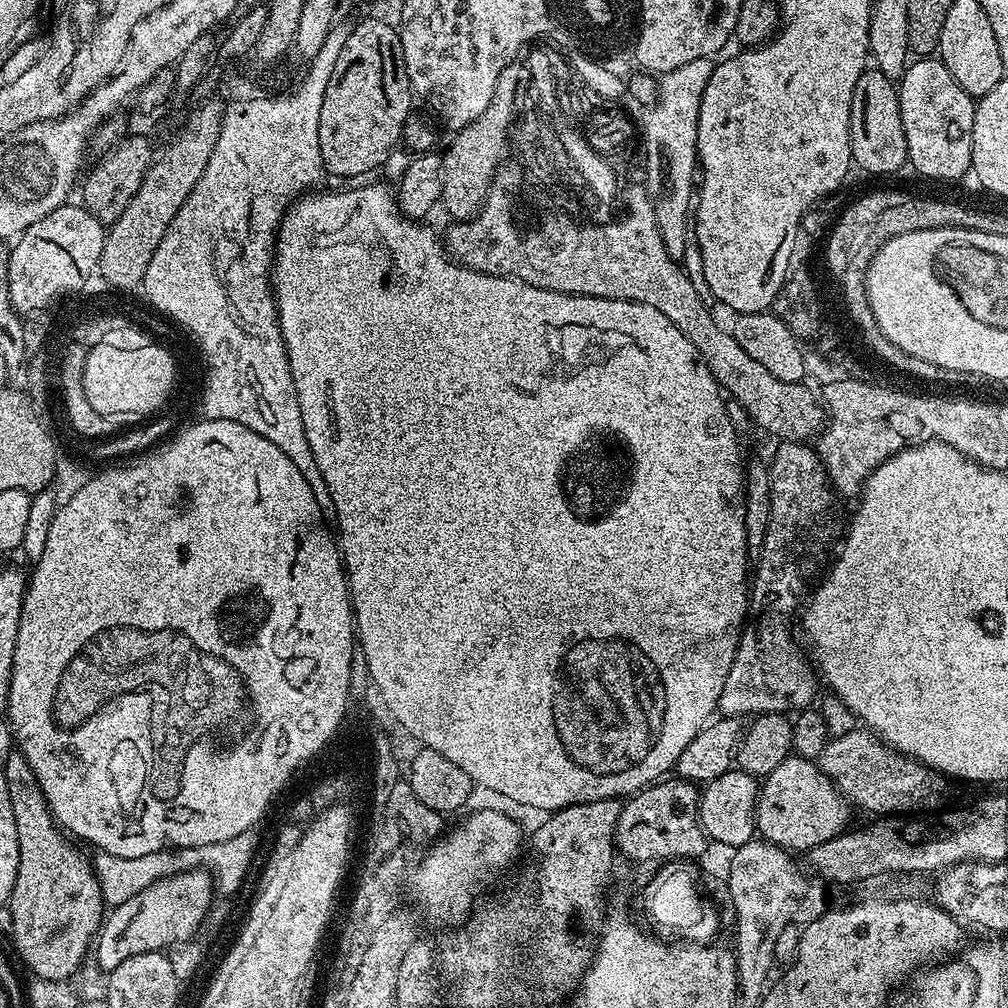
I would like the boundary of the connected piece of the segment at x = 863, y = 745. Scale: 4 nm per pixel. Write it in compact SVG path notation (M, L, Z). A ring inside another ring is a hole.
M856 726L853 732L833 735L826 750L822 750L818 763L849 805L861 804L866 811L876 812L872 814L880 818L916 814L919 808L939 809L948 792L949 781L941 772L927 768L920 760L895 752L876 733L860 726Z

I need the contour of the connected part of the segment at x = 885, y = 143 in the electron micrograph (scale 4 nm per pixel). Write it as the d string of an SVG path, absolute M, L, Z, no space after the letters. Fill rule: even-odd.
M875 66L865 67L854 86L854 98L850 102L850 146L853 165L872 176L888 176L908 164L900 93L893 80Z

